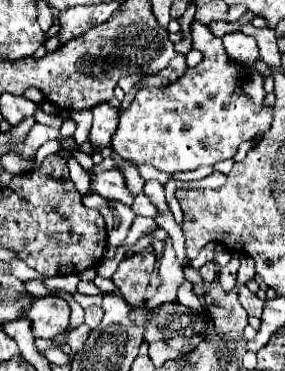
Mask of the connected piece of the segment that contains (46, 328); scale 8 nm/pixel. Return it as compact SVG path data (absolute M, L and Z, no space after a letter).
M33 298L33 302L29 306L23 308L23 318L31 320L31 332L35 338L47 338L51 340L53 336L57 336L59 332L63 332L69 326L69 304L63 298Z

